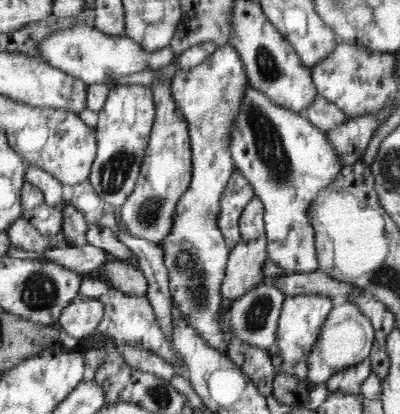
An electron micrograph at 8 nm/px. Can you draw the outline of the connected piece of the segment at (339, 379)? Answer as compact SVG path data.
M365 358L361 360L361 363L330 376L324 382L325 390L329 392L329 395L339 392L341 394L360 396L360 386L363 384L363 380L369 376L369 373L371 373L371 362L368 358Z

